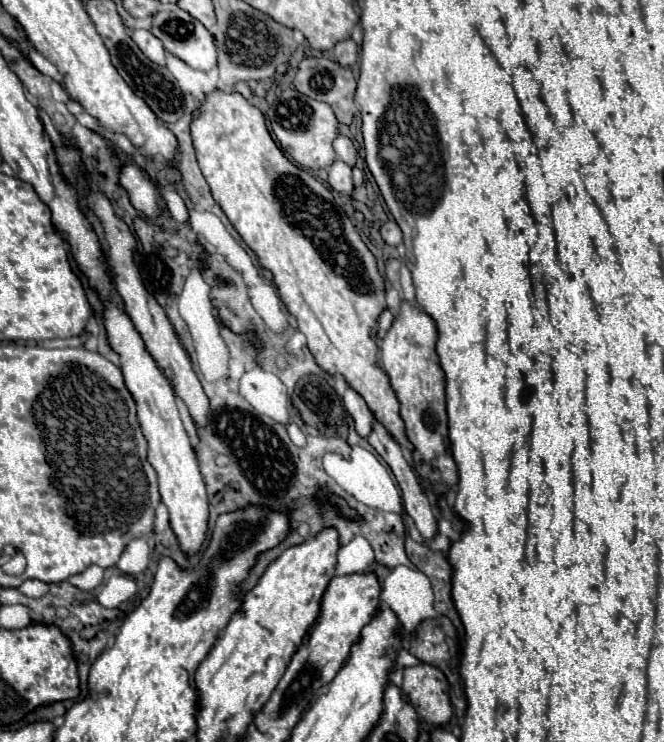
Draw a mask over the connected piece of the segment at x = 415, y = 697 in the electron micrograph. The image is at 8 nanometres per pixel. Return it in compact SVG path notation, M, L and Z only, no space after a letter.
M429 663L405 667L401 689L419 717L427 723L445 725L451 719L453 707L449 701L449 683L441 669Z

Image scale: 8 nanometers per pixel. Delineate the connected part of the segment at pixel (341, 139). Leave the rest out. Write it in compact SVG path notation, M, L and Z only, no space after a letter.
M339 135L335 141L333 141L333 147L339 155L341 161L345 161L349 167L355 167L355 161L357 161L357 151L351 143L351 139L347 139L345 135Z

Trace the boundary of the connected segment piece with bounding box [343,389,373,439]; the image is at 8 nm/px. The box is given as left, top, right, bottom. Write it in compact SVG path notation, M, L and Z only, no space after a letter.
M347 389L345 395L343 395L343 401L345 401L345 407L349 411L349 415L353 417L355 421L355 431L357 435L361 437L369 437L369 433L373 431L373 415L371 411L367 409L365 401L361 401L361 397L357 393L353 393L353 389Z

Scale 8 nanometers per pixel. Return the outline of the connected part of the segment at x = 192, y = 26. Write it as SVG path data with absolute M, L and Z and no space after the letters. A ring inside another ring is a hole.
M179 7L169 9L161 9L157 11L151 23L151 33L163 43L165 51L169 51L171 55L179 57L181 61L185 61L189 67L199 69L199 71L209 71L217 65L217 47L215 47L215 39L211 37L211 33L193 17L189 17L189 13L185 13Z

